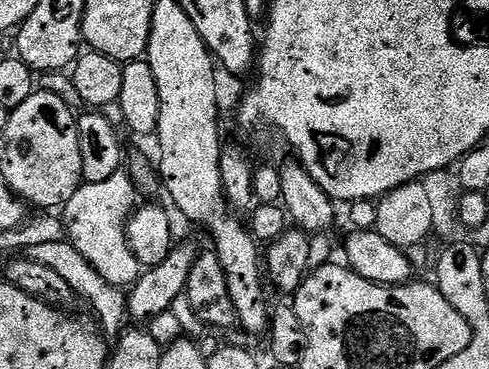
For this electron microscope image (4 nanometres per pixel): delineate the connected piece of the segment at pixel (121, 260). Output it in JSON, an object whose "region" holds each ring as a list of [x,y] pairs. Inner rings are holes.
{"region":[[[122,168],[104,182],[93,184],[84,182],[67,200],[61,211],[70,243],[104,279],[122,289],[130,288],[143,274],[143,266],[133,254],[127,237],[127,224],[137,207],[135,202],[137,197],[139,197],[137,188],[128,170]]]}

